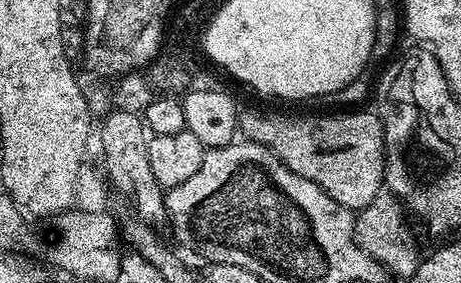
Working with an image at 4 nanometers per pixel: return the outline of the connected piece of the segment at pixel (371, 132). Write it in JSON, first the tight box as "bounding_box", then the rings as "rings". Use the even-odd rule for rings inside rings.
{"bounding_box":[239,110,386,209],"rings":[[[244,110],[239,115],[239,133],[272,149],[281,163],[297,175],[317,183],[346,209],[365,208],[384,188],[386,147],[383,125],[375,111],[335,111],[324,117],[286,117],[283,113],[255,113]]]}

